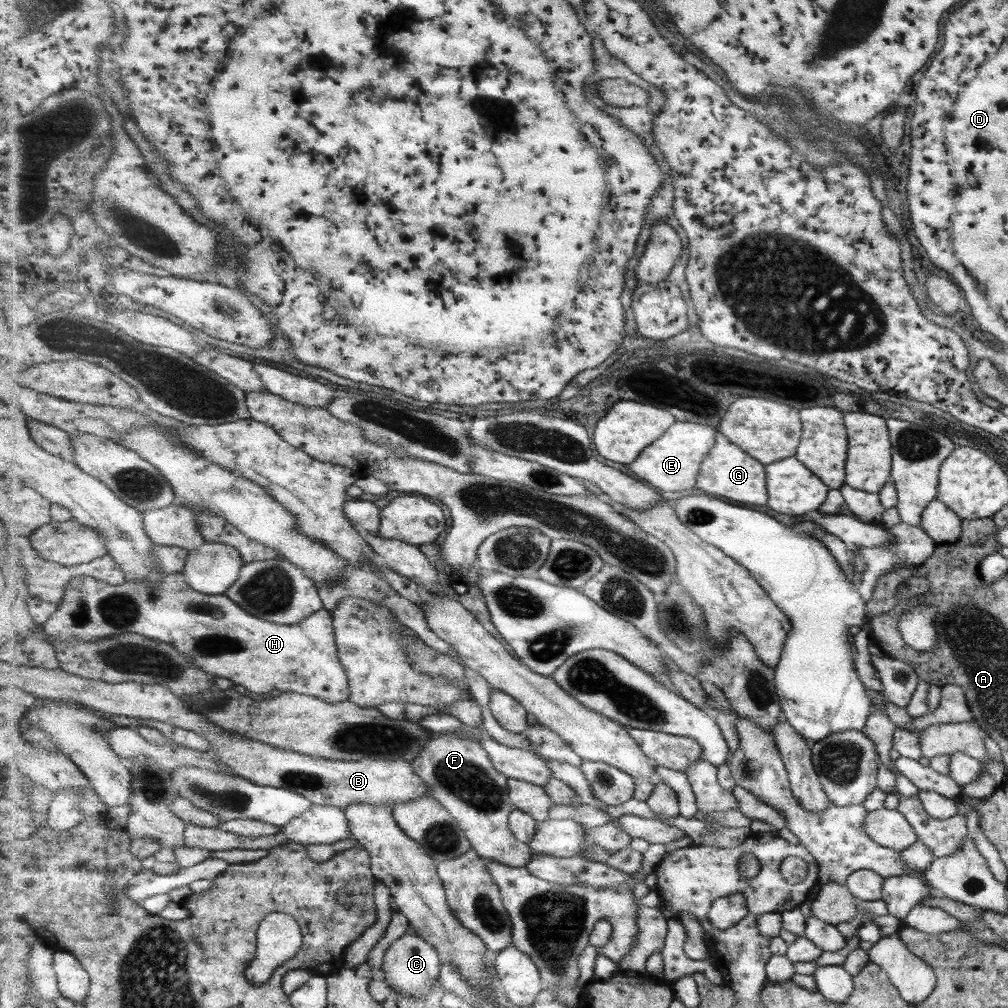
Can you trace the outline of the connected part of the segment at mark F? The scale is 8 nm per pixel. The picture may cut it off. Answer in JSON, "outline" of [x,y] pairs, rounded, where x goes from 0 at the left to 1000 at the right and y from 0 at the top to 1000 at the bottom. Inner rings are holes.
{"outline":[[[435,727],[423,736],[409,759],[425,778],[426,789],[455,815],[475,849],[505,860],[523,861],[531,845],[506,823],[506,809],[512,804],[506,791],[507,772],[491,762],[475,735],[453,727]]]}

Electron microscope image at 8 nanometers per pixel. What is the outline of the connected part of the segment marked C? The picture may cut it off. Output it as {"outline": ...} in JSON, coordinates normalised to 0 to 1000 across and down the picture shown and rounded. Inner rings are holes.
{"outline":[[[407,924],[384,940],[379,958],[380,970],[385,978],[395,986],[411,988],[411,990],[423,990],[429,983],[431,974],[437,970],[438,955],[439,952],[438,952],[436,943],[432,941],[432,938],[428,935],[424,935],[422,931]]]}

